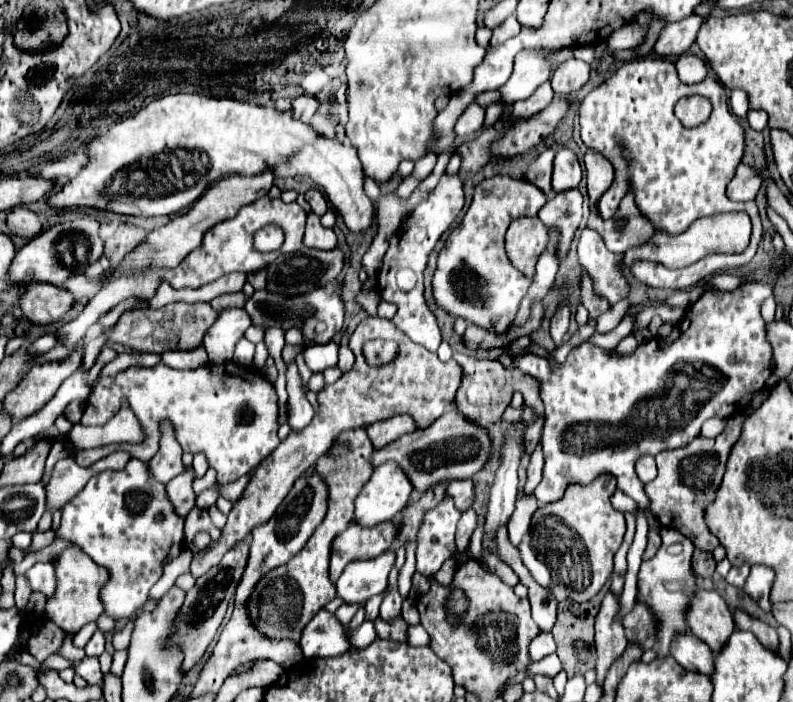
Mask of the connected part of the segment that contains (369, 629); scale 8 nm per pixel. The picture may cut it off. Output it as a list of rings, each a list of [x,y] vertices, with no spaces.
[[[362,622],[356,630],[346,630],[346,634],[348,634],[348,642],[350,642],[350,646],[362,650],[364,646],[370,646],[372,640],[376,638],[374,622]]]

